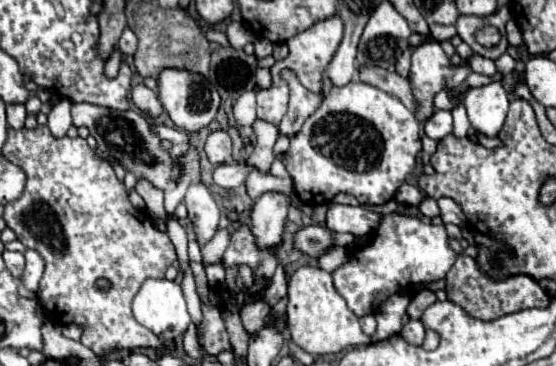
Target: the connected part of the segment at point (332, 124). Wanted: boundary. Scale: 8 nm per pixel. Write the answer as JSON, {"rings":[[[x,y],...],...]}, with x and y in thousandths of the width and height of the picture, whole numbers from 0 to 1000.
{"rings":[[[633,221],[619,238],[597,238],[579,287],[547,331],[543,358],[522,380],[511,451],[529,495],[536,538],[554,560],[590,555],[604,527],[629,527],[647,555],[694,555],[709,538],[719,500],[737,484],[752,418],[752,325],[723,287],[723,276],[662,227]]]}

